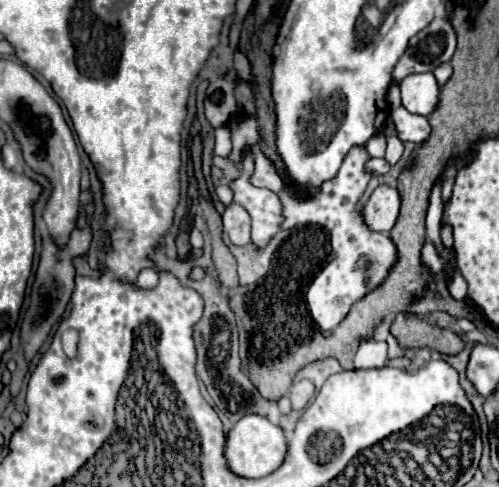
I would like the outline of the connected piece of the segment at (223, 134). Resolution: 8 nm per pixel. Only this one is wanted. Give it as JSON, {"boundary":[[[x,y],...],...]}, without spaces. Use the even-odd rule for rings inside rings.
{"boundary":[[[222,126],[222,128],[216,128],[214,134],[216,134],[216,148],[214,148],[214,152],[218,156],[226,158],[230,154],[230,130]]]}

